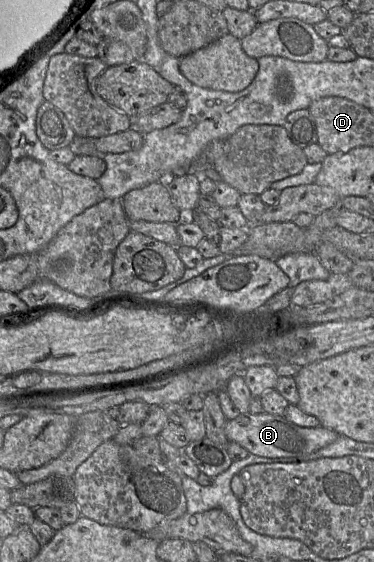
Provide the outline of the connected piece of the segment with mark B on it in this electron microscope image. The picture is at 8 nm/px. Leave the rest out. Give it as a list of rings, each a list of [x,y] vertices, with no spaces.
[[[243,413],[234,419],[226,420],[225,434],[229,442],[236,442],[250,453],[268,458],[295,457],[315,452],[332,442],[339,434],[321,425],[302,427],[289,421],[284,415]]]

